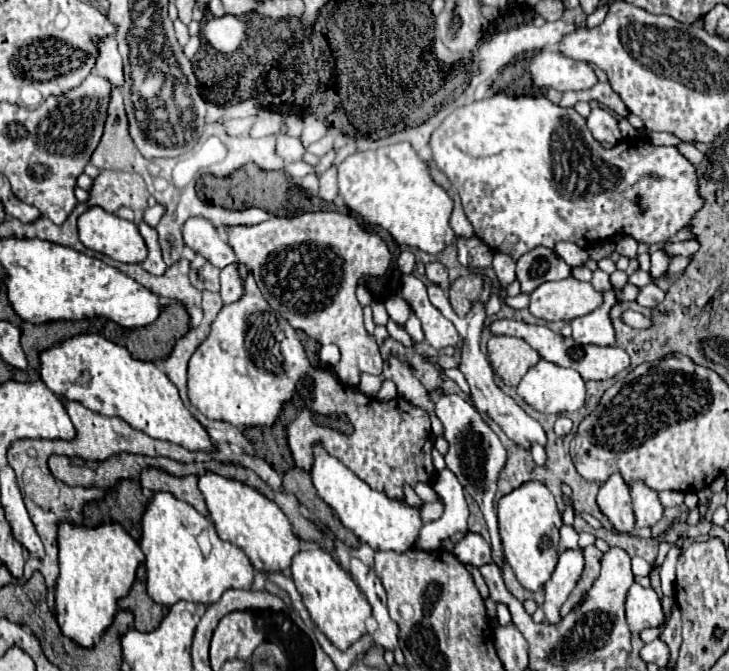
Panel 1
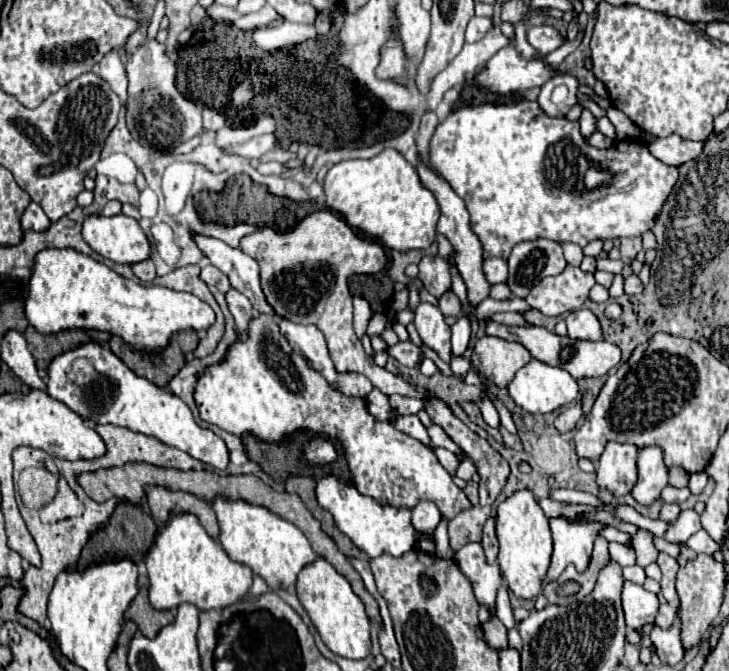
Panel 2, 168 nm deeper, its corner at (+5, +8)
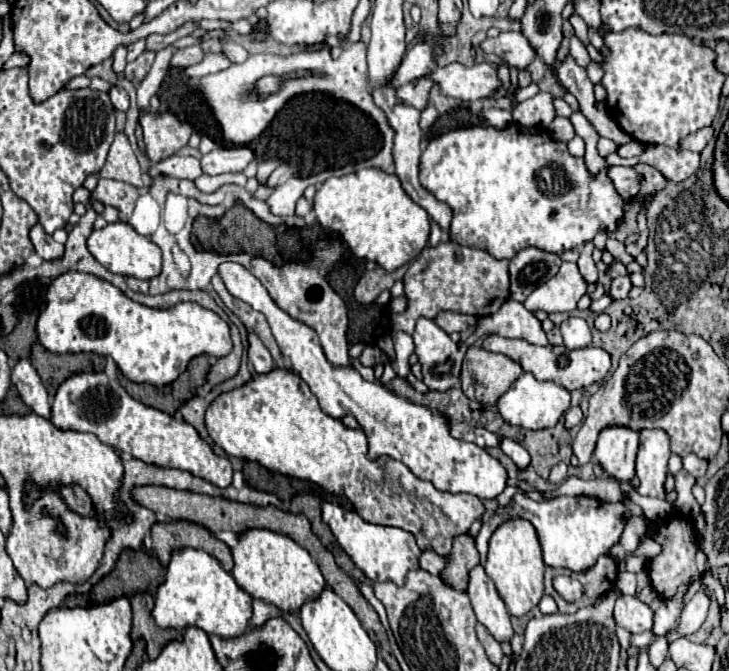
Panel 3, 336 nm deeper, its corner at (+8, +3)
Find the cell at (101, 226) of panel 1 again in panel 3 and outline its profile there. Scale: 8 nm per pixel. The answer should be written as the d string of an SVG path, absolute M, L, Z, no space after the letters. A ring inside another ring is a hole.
M108 223L102 229L94 229L88 239L88 249L96 257L98 263L102 263L108 271L124 275L124 277L136 277L150 281L152 277L158 277L162 271L162 251L156 243L150 239L138 235L132 225L128 223Z

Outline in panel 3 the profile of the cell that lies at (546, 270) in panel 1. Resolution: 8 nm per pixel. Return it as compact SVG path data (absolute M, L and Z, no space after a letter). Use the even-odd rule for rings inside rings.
M536 247L522 249L510 259L510 299L516 299L520 303L526 301L526 297L542 283L552 279L562 265L562 259L554 253L540 251Z

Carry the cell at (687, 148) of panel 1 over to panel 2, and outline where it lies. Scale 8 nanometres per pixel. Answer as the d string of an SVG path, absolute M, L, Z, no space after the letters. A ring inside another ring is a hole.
M671 134L667 138L659 138L651 142L649 150L661 162L671 164L671 166L681 166L683 162L689 162L697 158L697 154L701 154L703 142L689 142L677 134Z

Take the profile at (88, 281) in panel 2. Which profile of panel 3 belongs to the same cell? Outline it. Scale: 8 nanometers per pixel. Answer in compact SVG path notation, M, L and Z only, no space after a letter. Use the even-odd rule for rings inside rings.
M76 271L62 273L58 279L52 281L46 293L46 309L38 317L36 331L40 343L50 353L98 353L102 357L110 357L128 381L148 383L156 389L162 389L164 385L176 381L178 375L186 371L190 359L198 355L220 359L230 355L234 347L228 323L222 321L216 313L202 309L196 303L178 303L172 309L150 309L128 299L118 287L110 285L108 281Z

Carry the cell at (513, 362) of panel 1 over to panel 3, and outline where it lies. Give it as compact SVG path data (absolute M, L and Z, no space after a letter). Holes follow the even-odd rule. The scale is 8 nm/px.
M472 345L462 363L461 389L469 399L494 405L520 375L522 367L516 361Z

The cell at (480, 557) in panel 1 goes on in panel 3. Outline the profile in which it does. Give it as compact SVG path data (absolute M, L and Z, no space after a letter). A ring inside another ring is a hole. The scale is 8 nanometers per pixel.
M476 565L470 571L470 583L468 583L468 597L472 601L476 619L490 631L490 635L498 641L512 641L514 629L510 623L510 615L506 611L506 605L502 603L492 579L484 573L482 565Z

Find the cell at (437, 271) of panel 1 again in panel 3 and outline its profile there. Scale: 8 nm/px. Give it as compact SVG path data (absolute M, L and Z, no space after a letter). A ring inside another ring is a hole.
M450 239L440 241L436 247L426 247L408 267L404 275L404 297L408 301L402 313L392 315L392 329L414 333L418 317L434 319L440 311L458 311L466 315L492 315L510 297L508 261L494 259L482 249L458 245Z

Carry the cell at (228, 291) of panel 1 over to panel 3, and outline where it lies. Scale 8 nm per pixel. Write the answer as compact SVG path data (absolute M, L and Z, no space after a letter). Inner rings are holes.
M248 335L248 341L250 341L250 349L248 349L248 359L254 367L254 373L256 375L266 375L270 373L276 365L274 365L274 359L270 355L270 351L262 345L262 341L256 337L256 335Z

